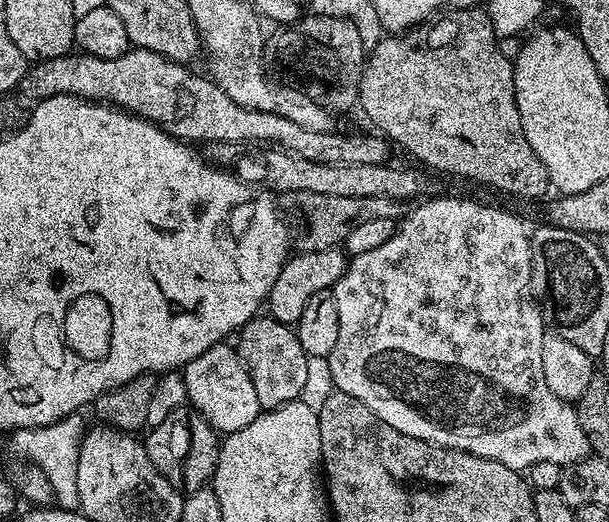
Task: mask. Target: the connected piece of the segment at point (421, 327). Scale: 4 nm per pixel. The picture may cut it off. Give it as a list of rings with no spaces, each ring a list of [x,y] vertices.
[[[430,199],[423,201],[428,203],[420,202],[420,207],[396,226],[389,241],[377,249],[354,256],[348,262],[343,276],[335,282],[333,294],[337,301],[337,345],[333,345],[330,355],[326,356],[332,371],[334,390],[357,397],[357,401],[371,409],[381,421],[385,421],[385,425],[393,425],[393,429],[409,437],[424,439],[438,447],[468,451],[489,461],[501,461],[501,465],[509,465],[509,469],[520,473],[543,461],[560,465],[580,463],[588,458],[589,448],[579,424],[578,410],[568,400],[557,397],[549,385],[545,385],[545,373],[541,369],[545,324],[531,293],[529,227],[513,212],[502,211],[499,207],[485,207],[481,203],[470,203],[467,199]]]

